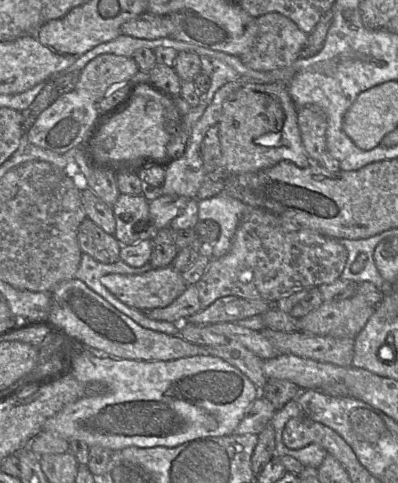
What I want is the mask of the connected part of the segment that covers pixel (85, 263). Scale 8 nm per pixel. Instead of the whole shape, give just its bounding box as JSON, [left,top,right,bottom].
[75,253,155,316]

